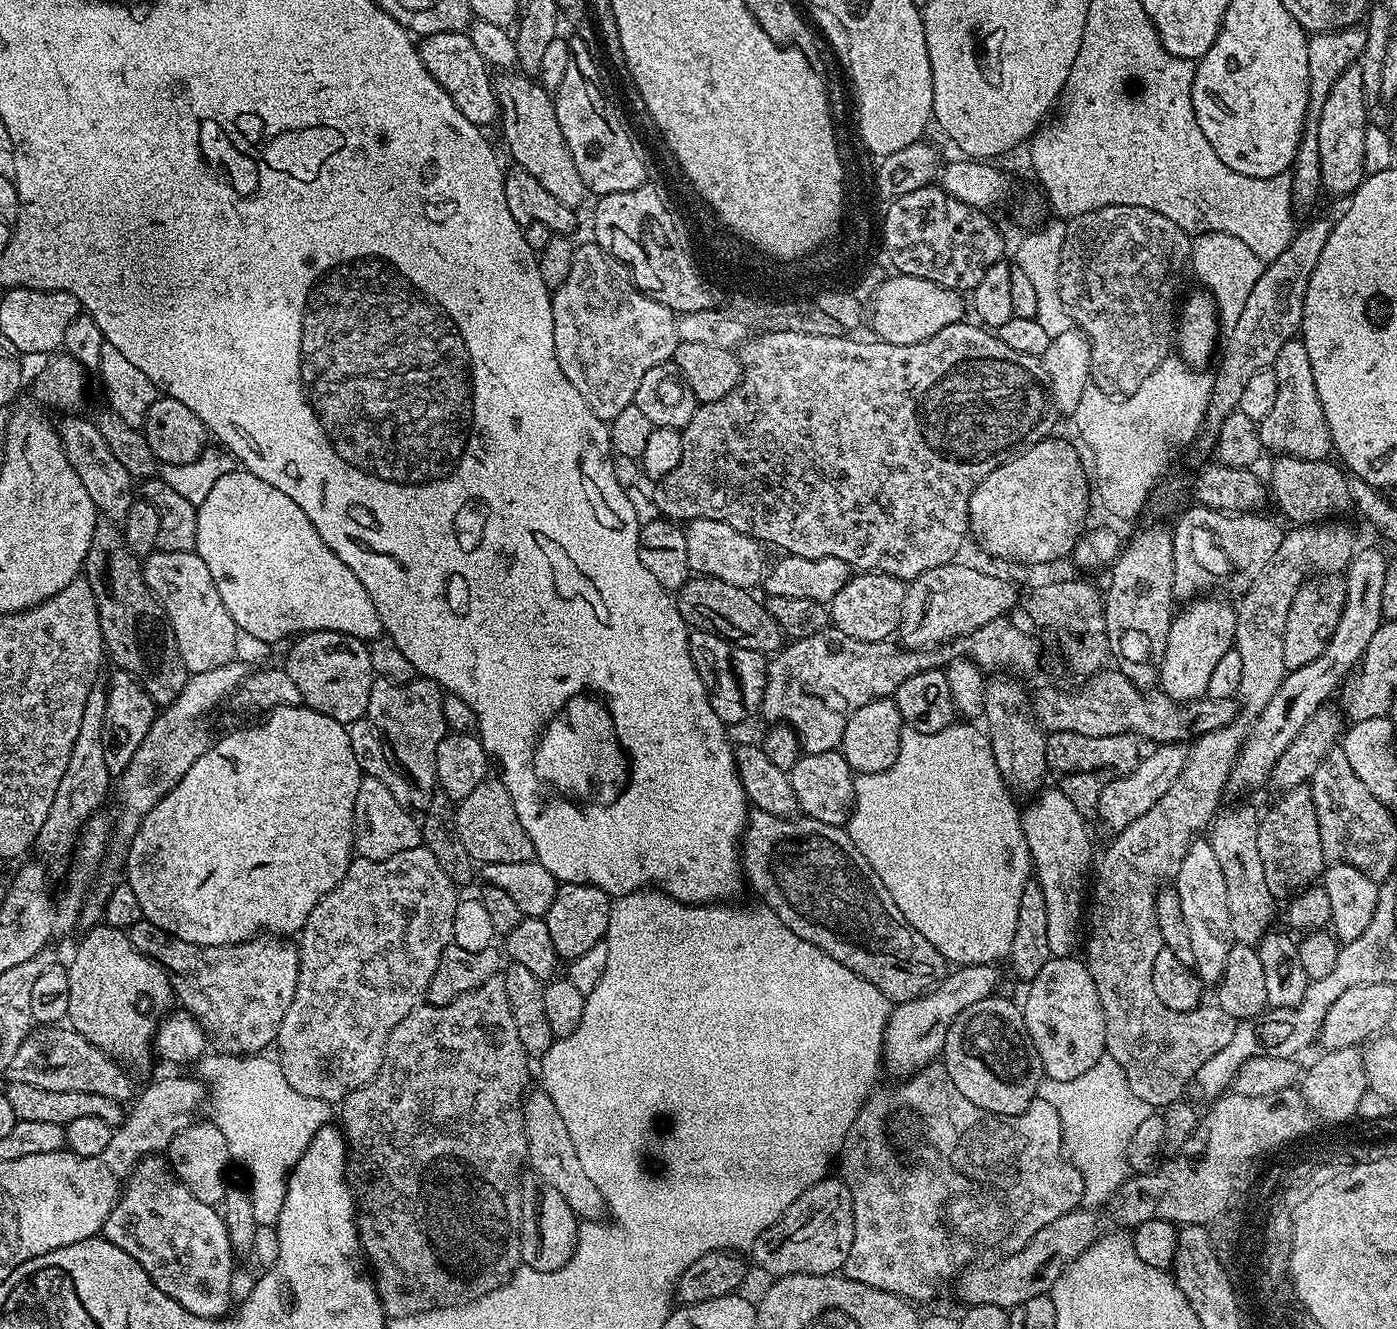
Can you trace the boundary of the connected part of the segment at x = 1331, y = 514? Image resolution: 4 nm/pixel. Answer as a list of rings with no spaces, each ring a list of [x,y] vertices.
[[[1276,456],[1272,464],[1270,496],[1280,512],[1296,526],[1312,526],[1325,518],[1336,518],[1339,512],[1349,511],[1352,499],[1346,490],[1346,472],[1339,463],[1327,460],[1303,460],[1293,456]]]

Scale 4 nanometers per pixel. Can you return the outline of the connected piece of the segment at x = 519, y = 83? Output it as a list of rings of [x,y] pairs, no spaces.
[[[512,70],[495,77],[494,91],[496,102],[500,105],[498,124],[504,127],[504,140],[512,155],[511,163],[527,170],[547,192],[562,202],[562,206],[579,209],[579,204],[586,197],[586,189],[578,169],[574,167],[574,158],[570,158],[566,138],[562,138],[553,93],[547,92],[533,77]]]

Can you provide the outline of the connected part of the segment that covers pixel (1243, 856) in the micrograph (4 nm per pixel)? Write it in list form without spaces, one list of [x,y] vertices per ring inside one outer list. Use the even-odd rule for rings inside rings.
[[[1226,808],[1217,811],[1210,825],[1210,843],[1214,858],[1218,858],[1218,866],[1222,866],[1222,879],[1226,882],[1233,941],[1256,946],[1265,932],[1273,927],[1278,900],[1270,894],[1270,886],[1266,886],[1266,874],[1258,854],[1257,821],[1248,820],[1248,812],[1244,808]]]

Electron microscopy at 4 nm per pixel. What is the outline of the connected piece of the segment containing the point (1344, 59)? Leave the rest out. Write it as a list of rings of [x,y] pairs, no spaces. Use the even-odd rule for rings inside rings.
[[[1366,27],[1340,28],[1336,32],[1318,32],[1308,38],[1308,119],[1304,121],[1304,132],[1290,169],[1292,195],[1297,201],[1312,200],[1321,189],[1320,159],[1318,158],[1318,117],[1330,94],[1330,86],[1342,78],[1342,74],[1363,57],[1366,50]]]

